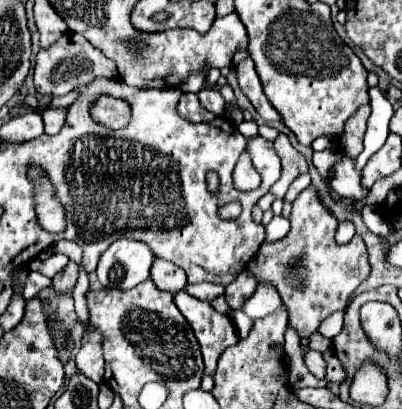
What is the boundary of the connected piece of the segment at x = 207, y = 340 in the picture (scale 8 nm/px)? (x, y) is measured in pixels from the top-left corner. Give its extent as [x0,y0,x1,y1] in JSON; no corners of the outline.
[174,291,238,375]

